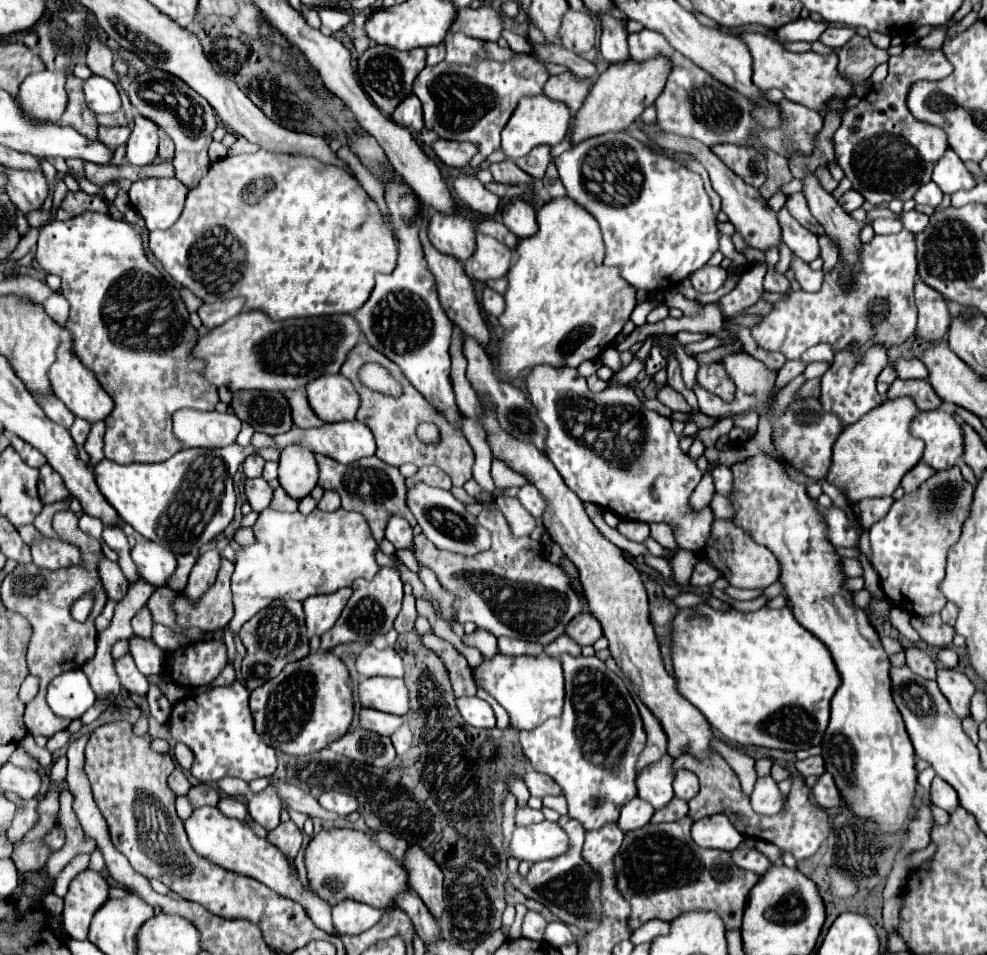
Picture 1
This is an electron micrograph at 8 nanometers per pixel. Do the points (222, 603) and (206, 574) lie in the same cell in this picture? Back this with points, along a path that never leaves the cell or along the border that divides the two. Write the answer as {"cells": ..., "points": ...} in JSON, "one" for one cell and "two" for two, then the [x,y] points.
{"cells":"two","points":[[184,592],[190,599],[199,599],[216,582],[216,577],[218,576],[218,571],[220,570],[220,565],[223,558]]}

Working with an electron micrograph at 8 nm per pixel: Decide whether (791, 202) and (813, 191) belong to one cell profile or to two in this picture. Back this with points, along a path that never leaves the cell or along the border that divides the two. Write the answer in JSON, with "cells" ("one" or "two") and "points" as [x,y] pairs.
{"cells":"two","points":[[802,193],[808,202],[809,212],[812,212],[813,218],[816,218],[817,222],[824,227],[825,234]]}

